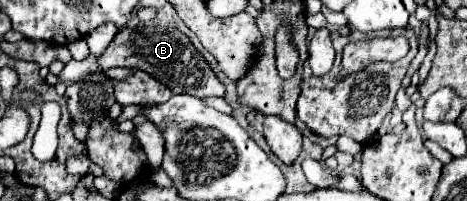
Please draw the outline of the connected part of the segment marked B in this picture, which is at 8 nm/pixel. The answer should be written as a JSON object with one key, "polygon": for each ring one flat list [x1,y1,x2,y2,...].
{"polygon":[[126,27,126,31,120,31,110,47,104,51,104,55,98,59,102,69,110,67,138,67,160,83,164,83,172,93,186,93,198,99,206,97,224,97,226,87,216,77,212,67,206,63,206,59,198,53,198,49,190,43,190,39,176,31,174,27]]}

